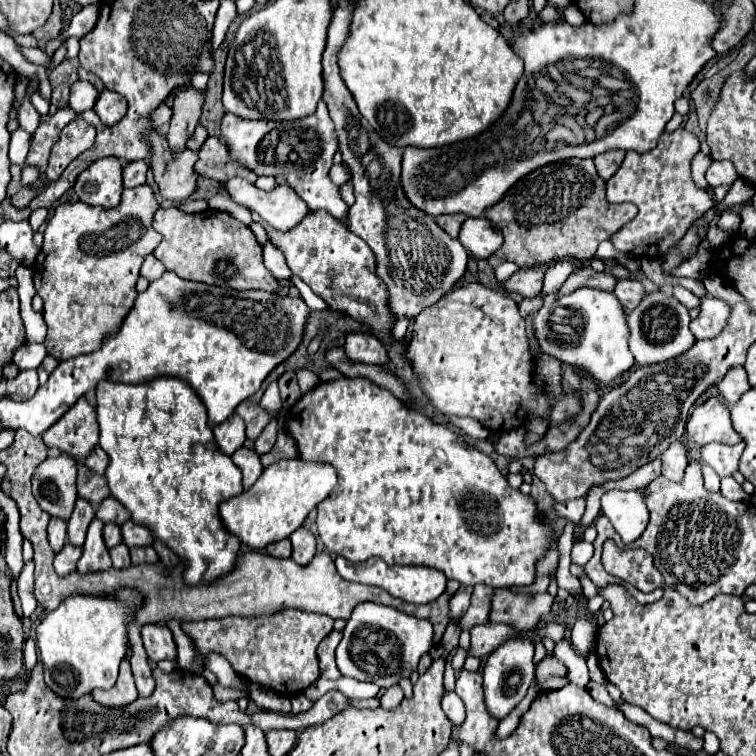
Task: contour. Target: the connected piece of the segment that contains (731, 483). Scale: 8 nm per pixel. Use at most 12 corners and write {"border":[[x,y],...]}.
{"border":[[733,477],[721,479],[721,493],[733,501],[749,495]]}

